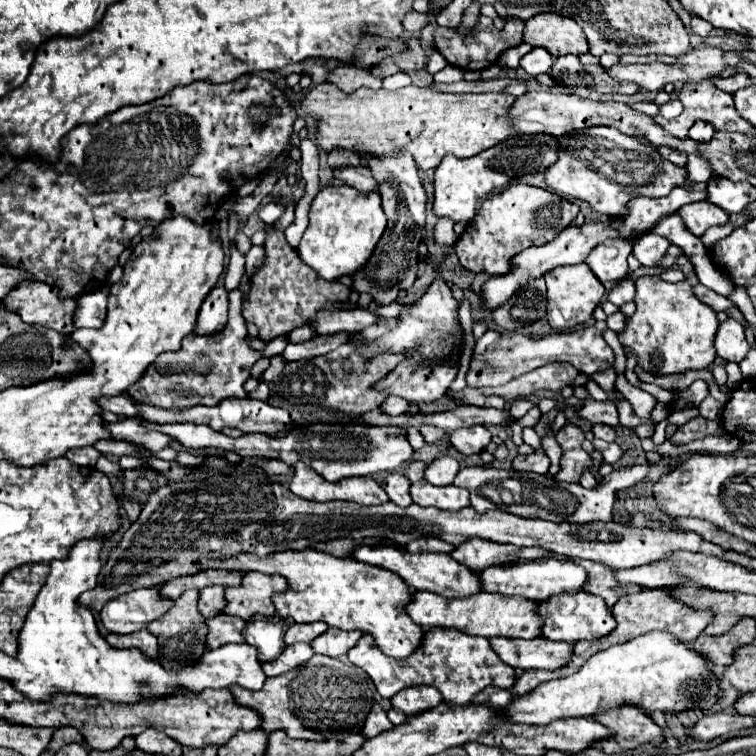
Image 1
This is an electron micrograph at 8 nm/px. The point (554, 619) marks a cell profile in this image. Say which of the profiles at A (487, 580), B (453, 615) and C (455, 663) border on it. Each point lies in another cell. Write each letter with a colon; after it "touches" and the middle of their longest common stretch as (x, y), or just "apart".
A: touches (558, 593)
B: touches (538, 617)
C: apart

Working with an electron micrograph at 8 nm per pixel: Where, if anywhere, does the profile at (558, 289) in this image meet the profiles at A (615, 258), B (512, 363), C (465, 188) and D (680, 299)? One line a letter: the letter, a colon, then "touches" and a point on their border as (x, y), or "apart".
A: touches (594, 273)
B: touches (568, 330)
C: apart
D: apart

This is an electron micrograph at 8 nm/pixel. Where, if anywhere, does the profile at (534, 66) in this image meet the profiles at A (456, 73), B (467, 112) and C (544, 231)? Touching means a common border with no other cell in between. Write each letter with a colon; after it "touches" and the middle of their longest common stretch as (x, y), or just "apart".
A: apart
B: apart
C: apart

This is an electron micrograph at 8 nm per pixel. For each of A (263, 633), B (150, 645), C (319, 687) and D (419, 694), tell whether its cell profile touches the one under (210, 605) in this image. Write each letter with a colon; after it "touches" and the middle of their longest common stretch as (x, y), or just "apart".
A: apart
B: apart
C: apart
D: apart

